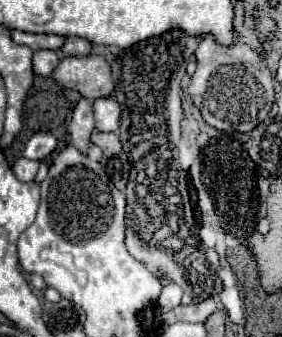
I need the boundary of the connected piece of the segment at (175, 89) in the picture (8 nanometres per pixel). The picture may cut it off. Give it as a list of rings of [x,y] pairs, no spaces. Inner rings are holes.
[[[169,31],[159,37],[141,41],[129,49],[123,49],[113,61],[115,97],[121,109],[119,137],[123,149],[129,155],[131,175],[127,183],[127,251],[153,271],[163,285],[177,283],[185,289],[185,303],[201,303],[207,297],[217,297],[223,289],[219,273],[219,255],[215,249],[207,249],[199,241],[199,229],[195,225],[187,173],[179,167],[177,143],[181,139],[181,79],[185,75],[187,59],[195,53],[203,37],[189,37],[181,31]],[[135,223],[171,223],[171,247],[149,245],[137,231]]]

